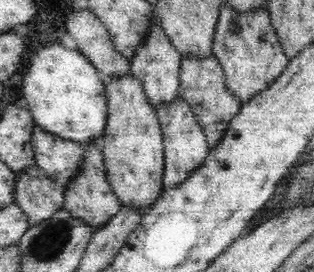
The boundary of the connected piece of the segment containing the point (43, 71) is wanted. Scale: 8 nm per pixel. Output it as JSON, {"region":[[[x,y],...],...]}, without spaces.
{"region":[[[60,42],[37,44],[32,49],[19,83],[23,104],[30,110],[34,123],[81,146],[87,146],[91,141],[100,144],[108,108],[105,85],[99,79],[97,69],[82,53],[66,48]]]}

